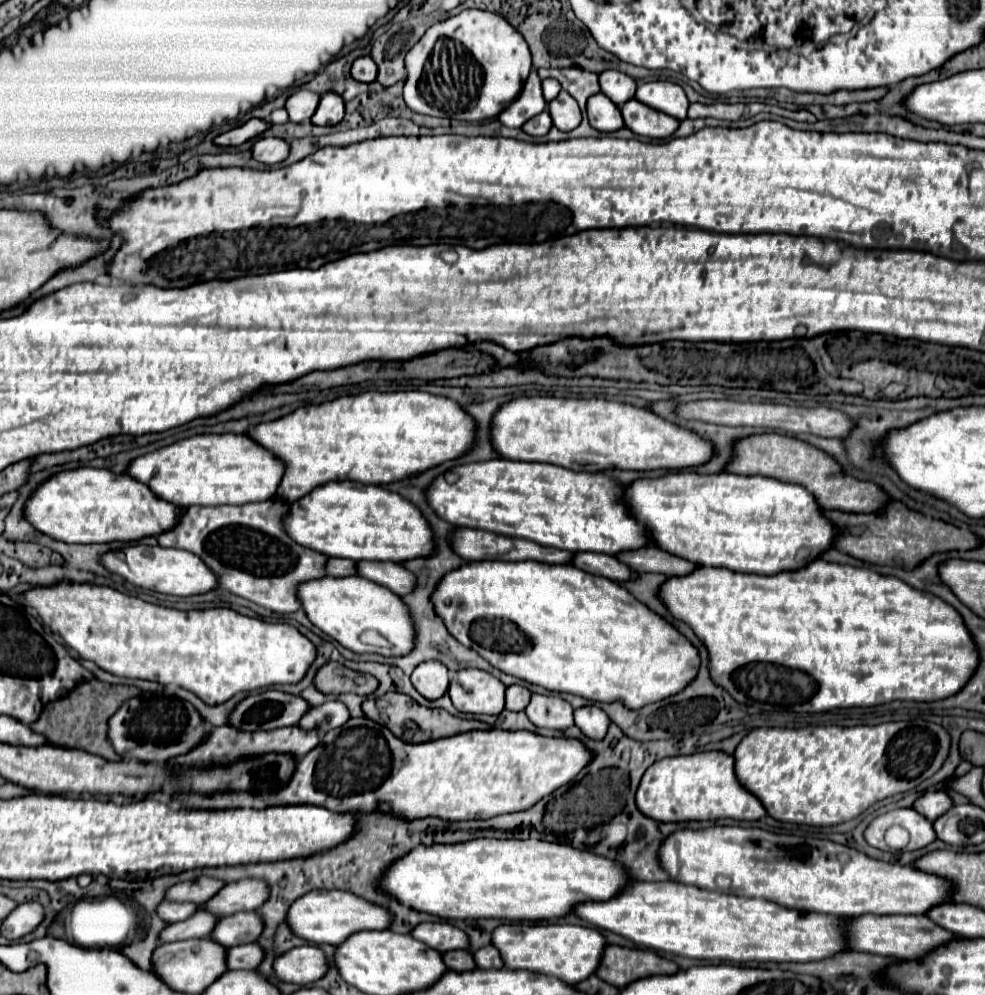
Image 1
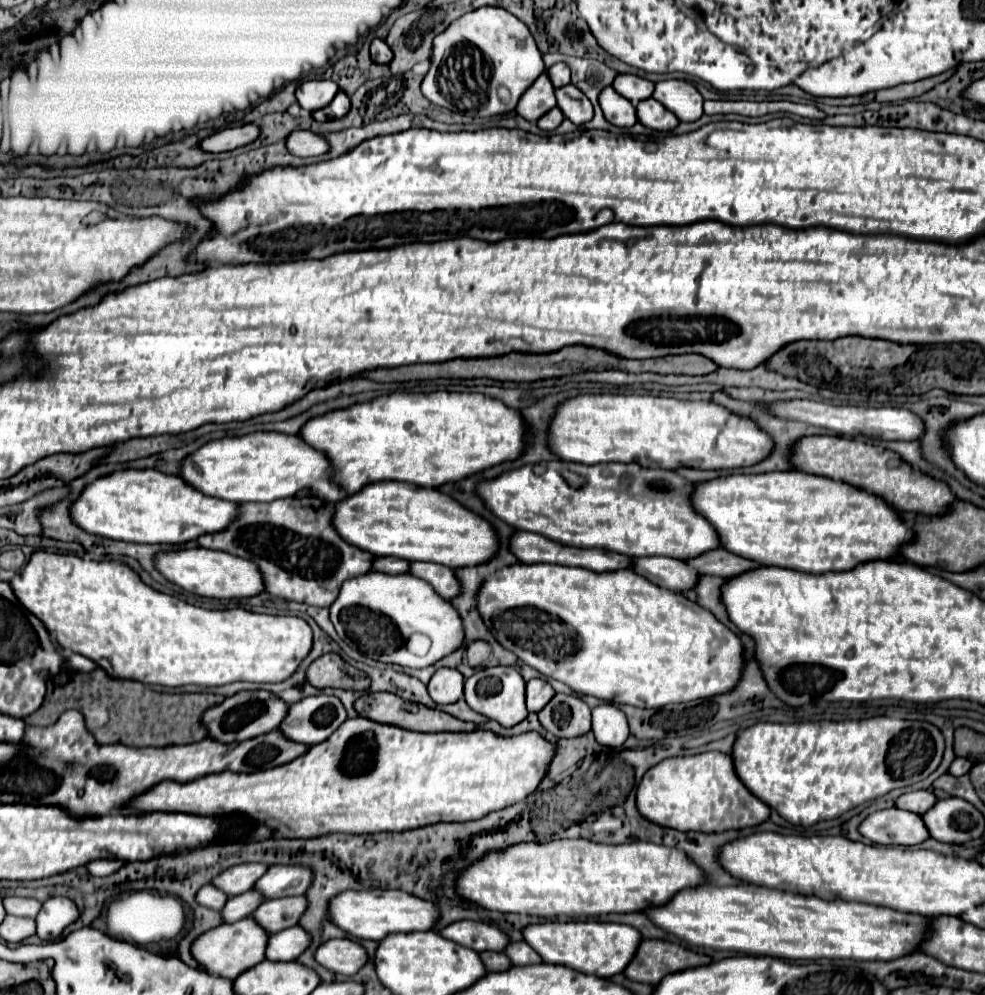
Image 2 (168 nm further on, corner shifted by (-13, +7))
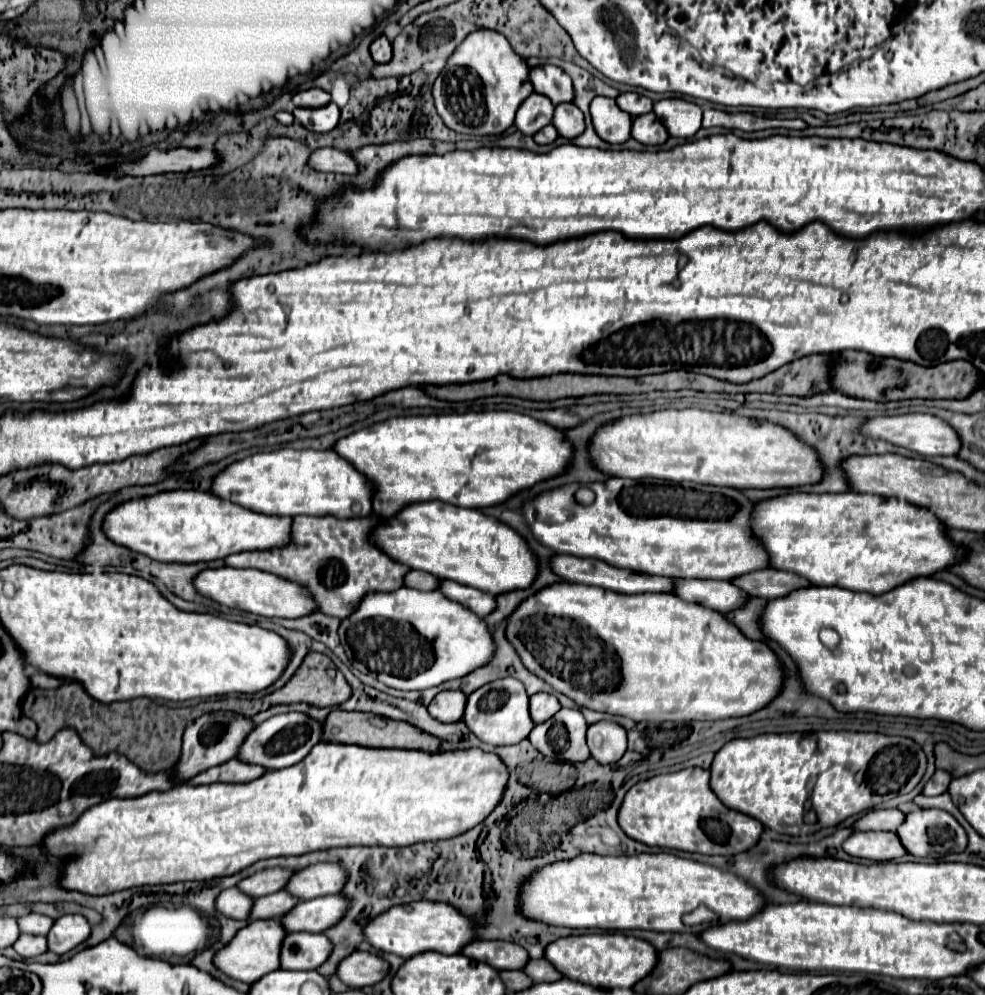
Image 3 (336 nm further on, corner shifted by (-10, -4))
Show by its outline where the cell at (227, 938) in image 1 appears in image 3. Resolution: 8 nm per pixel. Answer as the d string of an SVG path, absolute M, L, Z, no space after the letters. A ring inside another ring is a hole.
M338 893L300 901L280 921L288 933L292 931L322 933L328 927L334 927L346 913L348 913L348 897Z

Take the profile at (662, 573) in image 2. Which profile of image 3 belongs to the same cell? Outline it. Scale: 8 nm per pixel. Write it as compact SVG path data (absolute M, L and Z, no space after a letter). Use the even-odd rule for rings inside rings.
M674 579L676 595L684 601L698 603L702 607L730 613L746 605L748 593L740 591L730 581L700 581L700 579Z

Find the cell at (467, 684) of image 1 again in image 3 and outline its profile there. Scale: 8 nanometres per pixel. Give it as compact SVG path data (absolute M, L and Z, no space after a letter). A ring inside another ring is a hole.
M504 677L476 689L466 703L464 723L468 729L488 745L516 745L526 739L536 725L528 713L528 695L524 685L514 677Z

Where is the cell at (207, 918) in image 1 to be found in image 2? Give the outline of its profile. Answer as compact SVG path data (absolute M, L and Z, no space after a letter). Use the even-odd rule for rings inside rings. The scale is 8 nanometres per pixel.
M249 890L249 892L243 892L239 896L231 896L223 910L221 910L221 916L223 916L223 922L225 924L231 924L231 922L237 922L241 918L247 918L251 916L251 912L261 904L261 894L257 890Z

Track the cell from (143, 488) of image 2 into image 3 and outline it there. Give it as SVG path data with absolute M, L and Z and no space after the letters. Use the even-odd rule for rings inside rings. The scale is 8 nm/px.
M164 491L128 501L106 515L106 535L136 553L166 563L200 563L226 559L240 551L266 551L290 543L290 517L264 515L204 491Z

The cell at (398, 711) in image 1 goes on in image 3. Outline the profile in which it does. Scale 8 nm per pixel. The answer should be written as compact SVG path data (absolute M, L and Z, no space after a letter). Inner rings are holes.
M334 709L328 713L324 721L324 743L348 743L348 745L360 745L360 747L384 747L384 749L416 749L424 753L434 753L436 747L440 747L440 741L432 735L426 735L418 731L416 727L404 723L386 719L382 715L374 713L360 713L360 711L342 711Z

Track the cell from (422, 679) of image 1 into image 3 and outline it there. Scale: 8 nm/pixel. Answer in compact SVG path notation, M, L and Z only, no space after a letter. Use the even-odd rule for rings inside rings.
M442 691L428 705L428 713L440 723L456 723L462 719L466 695L462 691Z

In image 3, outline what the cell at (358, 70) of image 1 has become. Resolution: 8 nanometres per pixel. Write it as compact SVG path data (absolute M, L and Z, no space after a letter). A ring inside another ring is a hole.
M380 35L378 39L372 41L370 45L370 55L376 63L388 63L392 59L392 45L386 39L386 35Z

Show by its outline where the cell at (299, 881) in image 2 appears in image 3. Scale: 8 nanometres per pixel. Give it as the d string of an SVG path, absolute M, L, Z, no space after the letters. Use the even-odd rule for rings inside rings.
M316 863L298 871L286 885L286 891L298 899L314 899L322 895L340 893L348 883L348 871L336 863Z

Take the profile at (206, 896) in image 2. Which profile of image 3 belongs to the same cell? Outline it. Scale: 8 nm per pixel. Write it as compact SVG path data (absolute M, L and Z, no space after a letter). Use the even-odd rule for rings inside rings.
M232 887L232 889L226 889L218 895L216 909L226 917L246 921L248 911L252 909L252 903L254 903L254 899L250 895L244 895L244 891L240 891L238 887Z

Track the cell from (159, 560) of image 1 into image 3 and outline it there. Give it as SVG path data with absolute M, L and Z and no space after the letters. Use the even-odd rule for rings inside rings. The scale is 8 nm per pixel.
M232 567L206 569L194 579L194 587L198 589L198 593L226 607L250 611L250 613L264 615L264 617L300 619L318 611L318 603L312 597L312 593L308 593L308 587L298 585L296 581L276 577L274 573L260 571L260 569L232 569Z

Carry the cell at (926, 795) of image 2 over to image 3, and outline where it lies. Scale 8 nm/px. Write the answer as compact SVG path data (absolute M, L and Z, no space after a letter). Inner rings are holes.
M882 809L882 811L868 811L862 815L852 829L854 831L896 831L904 821L904 813L898 809Z

